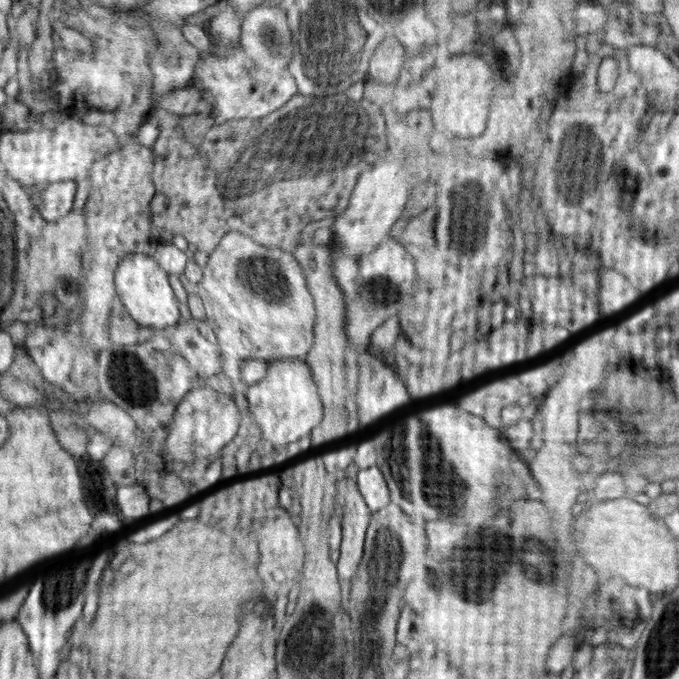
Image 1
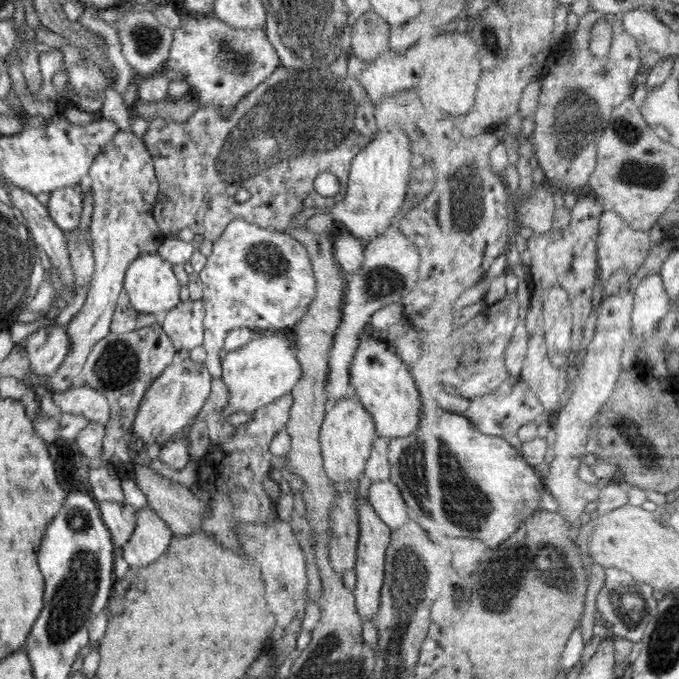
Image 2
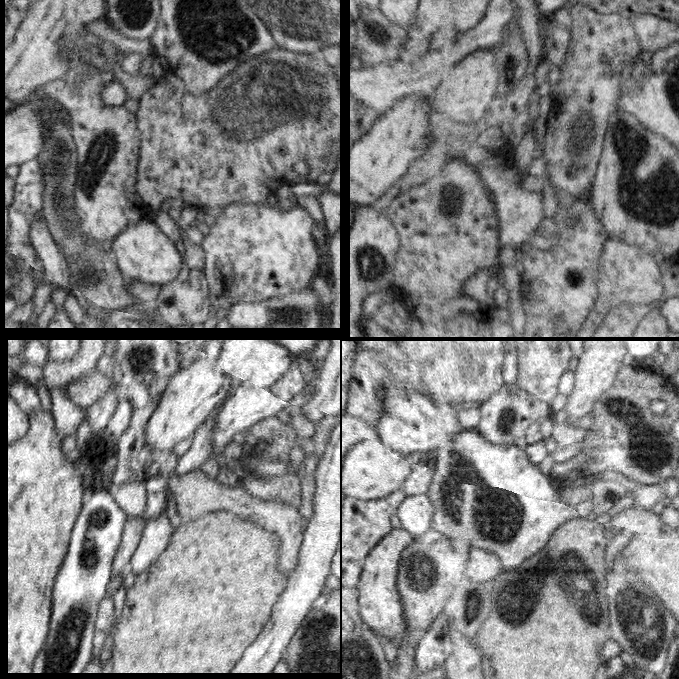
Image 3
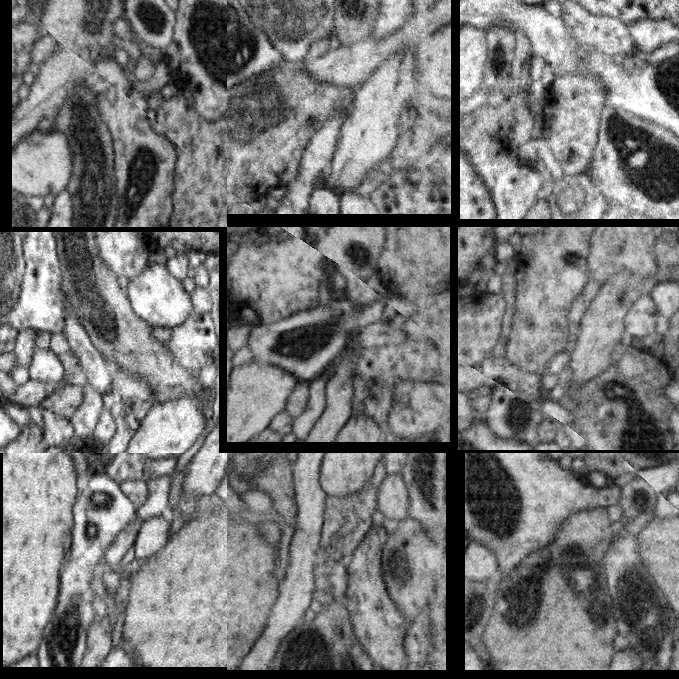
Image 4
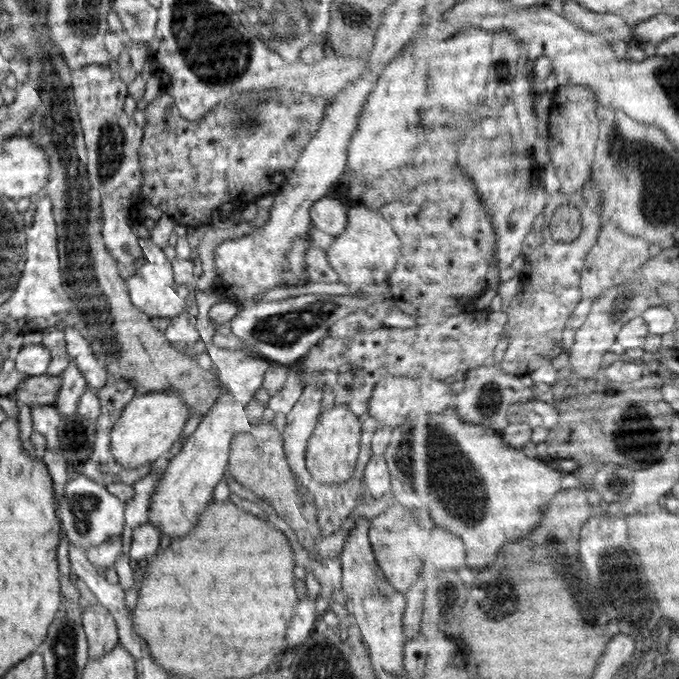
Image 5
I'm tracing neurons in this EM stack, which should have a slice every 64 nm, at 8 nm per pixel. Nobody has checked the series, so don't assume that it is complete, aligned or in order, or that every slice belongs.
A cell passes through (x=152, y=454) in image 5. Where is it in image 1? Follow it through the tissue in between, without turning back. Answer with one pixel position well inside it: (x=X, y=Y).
(x=209, y=419)

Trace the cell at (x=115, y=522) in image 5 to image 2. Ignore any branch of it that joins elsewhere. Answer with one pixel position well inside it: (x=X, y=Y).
(x=77, y=564)

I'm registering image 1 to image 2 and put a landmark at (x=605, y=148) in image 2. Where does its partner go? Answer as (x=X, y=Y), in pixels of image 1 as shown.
(x=607, y=196)

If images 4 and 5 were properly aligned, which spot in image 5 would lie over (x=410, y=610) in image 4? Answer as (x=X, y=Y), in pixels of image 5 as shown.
(x=400, y=598)

